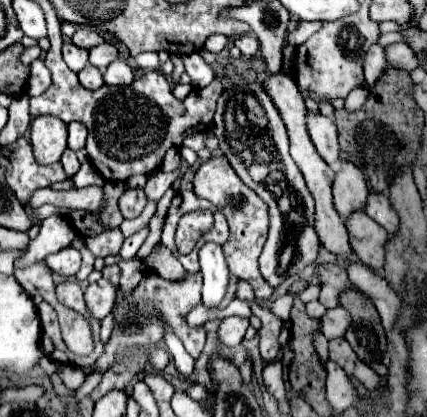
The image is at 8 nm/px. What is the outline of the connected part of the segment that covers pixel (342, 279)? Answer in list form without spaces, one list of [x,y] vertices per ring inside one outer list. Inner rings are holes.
[[[322,264],[320,266],[320,280],[322,280],[322,292],[320,292],[320,302],[326,308],[338,308],[340,304],[340,296],[346,290],[354,290],[360,292],[348,278],[346,270],[342,266],[336,264]]]

